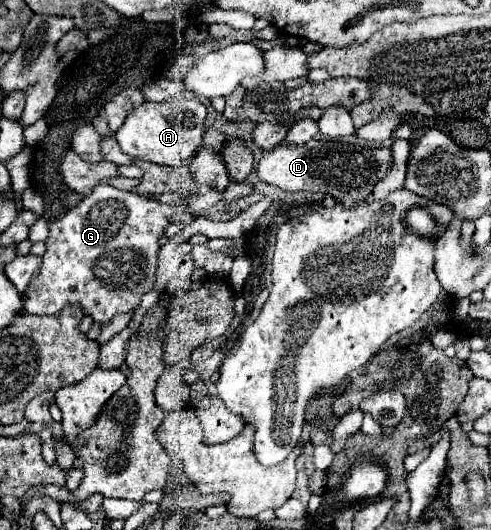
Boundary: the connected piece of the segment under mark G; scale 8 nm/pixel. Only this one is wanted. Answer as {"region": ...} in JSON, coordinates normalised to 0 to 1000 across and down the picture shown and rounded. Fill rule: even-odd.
{"region":[[[200,347],[183,370],[175,370],[138,404],[102,419],[102,445],[94,453],[94,479],[86,502],[65,525],[57,547],[45,555],[49,585],[69,596],[118,596],[134,577],[159,577],[171,596],[183,596],[191,611],[216,615],[236,592],[265,589],[285,577],[297,551],[314,543],[326,449],[350,408],[350,389],[322,377],[240,358],[224,347]]]}

